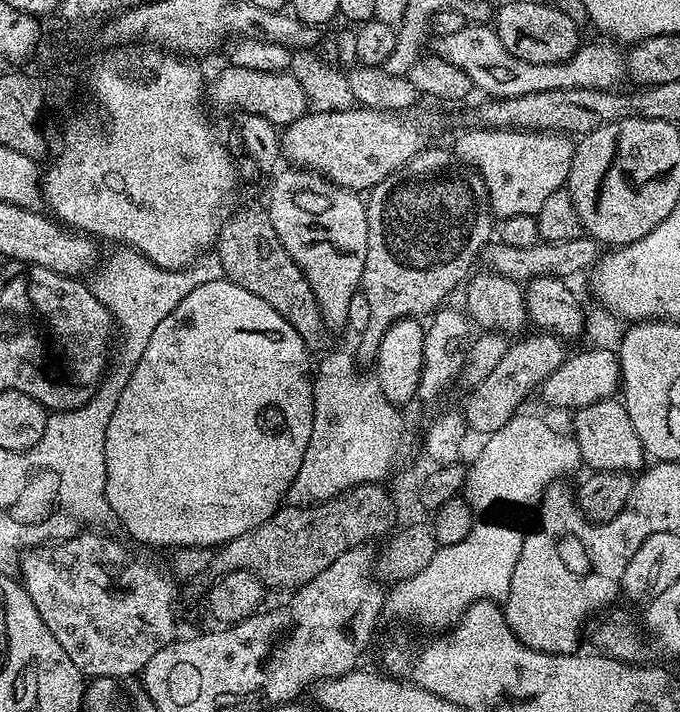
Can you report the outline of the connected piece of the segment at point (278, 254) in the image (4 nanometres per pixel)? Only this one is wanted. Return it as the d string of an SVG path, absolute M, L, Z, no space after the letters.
M252 204L249 208L239 208L225 219L214 245L225 277L242 286L242 290L250 290L250 294L262 298L262 302L274 306L274 310L278 310L278 314L282 314L282 318L286 318L286 322L298 330L309 349L322 347L326 325L314 298L314 290L306 274L296 265L294 258L290 258L286 246L282 246L268 217L267 207L260 205L259 208Z

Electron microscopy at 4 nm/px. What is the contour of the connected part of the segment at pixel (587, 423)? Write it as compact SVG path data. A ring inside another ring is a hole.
M619 399L599 400L585 408L575 409L574 416L576 416L576 421L573 422L573 429L571 428L571 431L578 442L580 459L587 467L589 464L589 469L597 472L627 472L629 474L636 474L645 467L646 453L642 442L638 438L638 430L634 430L634 422L630 422L630 414L626 414L623 403Z

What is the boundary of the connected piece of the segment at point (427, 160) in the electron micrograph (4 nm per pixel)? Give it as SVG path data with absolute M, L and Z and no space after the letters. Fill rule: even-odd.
M429 146L425 148L424 151L419 152L414 158L410 158L410 162L406 162L394 174L382 178L382 182L375 184L367 193L366 262L364 263L364 273L360 279L360 286L362 289L362 300L364 296L364 304L368 307L368 321L364 324L364 333L361 334L360 341L357 342L356 348L354 347L355 359L359 361L361 365L371 365L373 361L375 361L376 355L378 354L378 346L382 342L382 334L386 334L386 330L390 330L390 326L394 322L409 318L424 318L429 314L435 313L437 309L447 301L444 299L446 299L456 287L459 289L461 285L467 281L470 273L473 271L472 263L474 263L475 260L479 261L481 259L484 245L493 239L494 226L492 230L492 220L494 221L494 213L492 203L488 200L488 187L486 186L486 182L477 174L475 168L470 168L467 164L461 162L449 149L448 153L446 149L436 147L437 146Z

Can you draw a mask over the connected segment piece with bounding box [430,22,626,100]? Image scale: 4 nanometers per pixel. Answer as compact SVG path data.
M465 23L462 30L455 34L436 36L431 41L433 53L446 62L458 66L458 70L466 70L473 89L484 91L488 98L518 98L522 94L546 94L546 90L570 90L571 88L615 89L626 80L626 56L611 39L600 38L593 44L581 43L580 49L569 60L557 64L539 64L514 58L506 46L498 38L495 27L486 24Z

